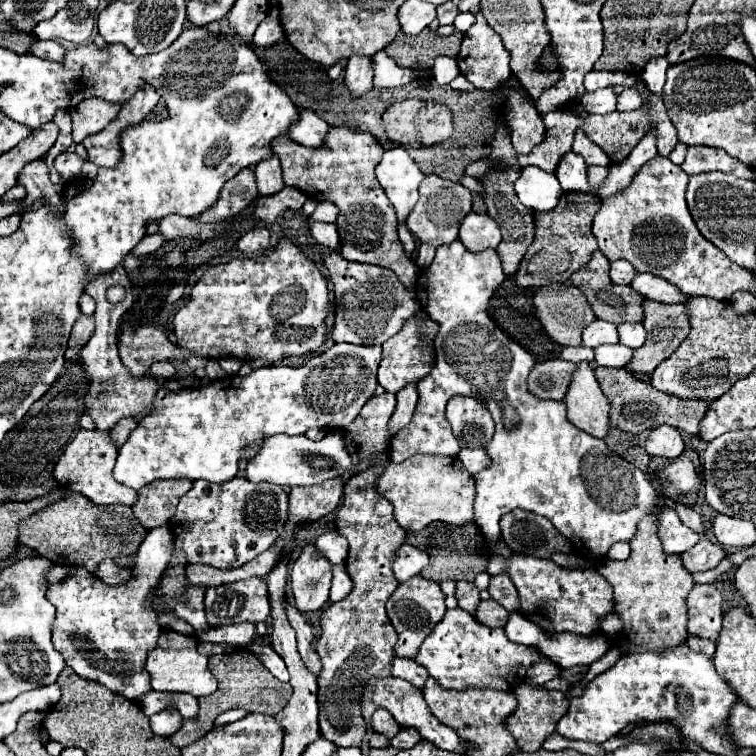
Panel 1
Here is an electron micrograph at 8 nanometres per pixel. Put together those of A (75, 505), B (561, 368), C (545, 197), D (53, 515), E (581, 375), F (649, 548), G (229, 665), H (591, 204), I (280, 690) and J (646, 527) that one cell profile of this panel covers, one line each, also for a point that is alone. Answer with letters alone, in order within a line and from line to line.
A D
B
C
E
F J
G I
H

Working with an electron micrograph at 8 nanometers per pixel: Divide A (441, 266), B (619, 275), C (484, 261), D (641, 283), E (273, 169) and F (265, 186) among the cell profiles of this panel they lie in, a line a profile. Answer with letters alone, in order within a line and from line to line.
A C
B
D
E F

